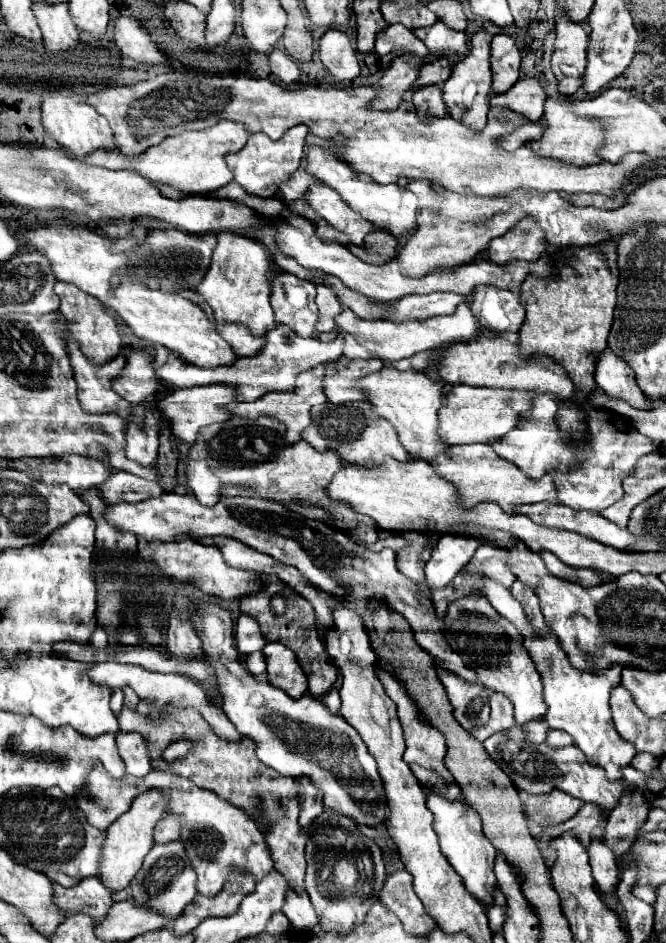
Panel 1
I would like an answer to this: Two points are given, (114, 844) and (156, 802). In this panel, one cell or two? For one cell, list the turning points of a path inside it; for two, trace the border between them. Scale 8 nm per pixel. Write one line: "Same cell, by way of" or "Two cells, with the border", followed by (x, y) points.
Same cell, by way of (137, 812)

